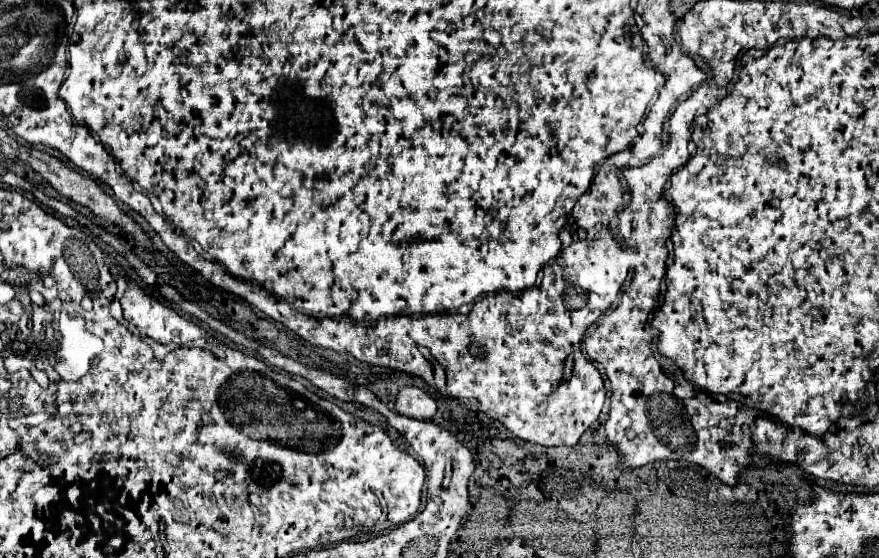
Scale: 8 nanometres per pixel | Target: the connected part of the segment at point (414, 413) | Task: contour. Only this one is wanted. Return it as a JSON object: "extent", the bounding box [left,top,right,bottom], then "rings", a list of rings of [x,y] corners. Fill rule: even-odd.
{"extent":[397,387,437,419],"rings":[[[403,387],[397,399],[399,399],[399,413],[411,419],[431,419],[437,411],[435,401],[419,387]]]}

